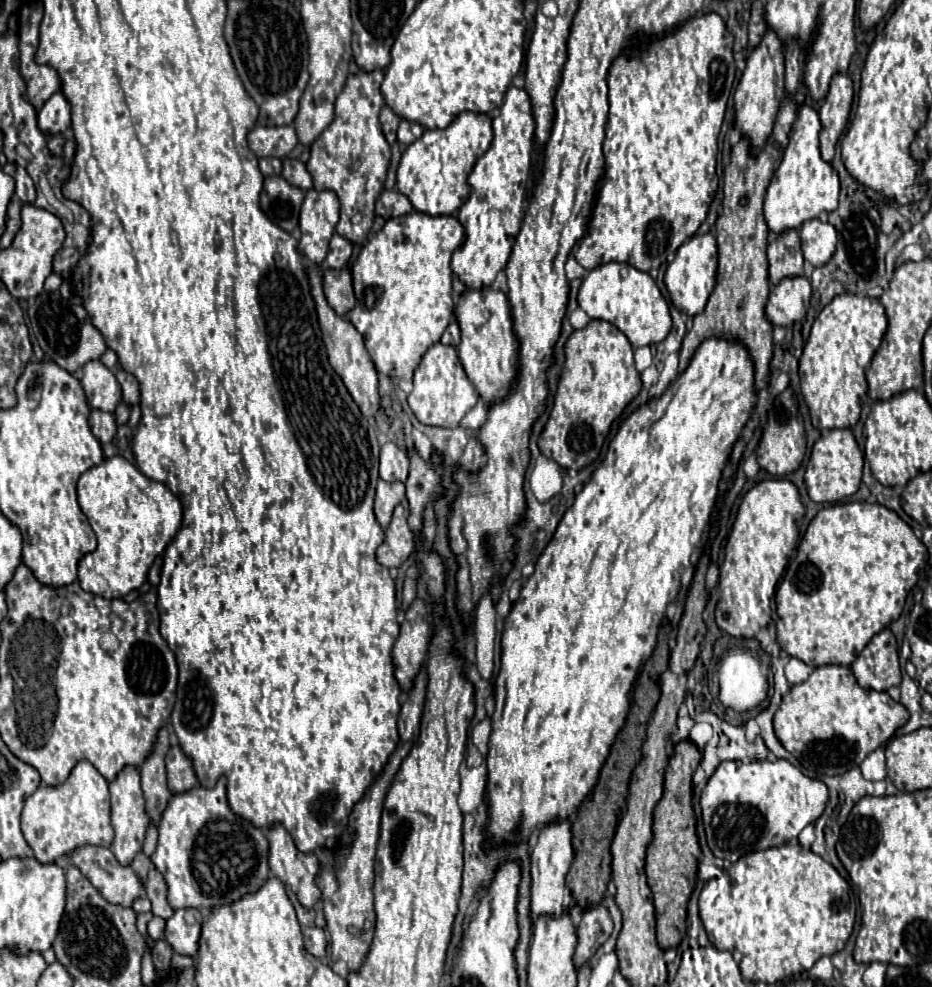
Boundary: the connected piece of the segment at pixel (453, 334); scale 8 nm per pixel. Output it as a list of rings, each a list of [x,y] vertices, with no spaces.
[[[450,322],[450,326],[446,328],[446,332],[442,334],[442,344],[448,344],[448,346],[458,346],[460,344],[460,328],[458,328],[458,322]]]

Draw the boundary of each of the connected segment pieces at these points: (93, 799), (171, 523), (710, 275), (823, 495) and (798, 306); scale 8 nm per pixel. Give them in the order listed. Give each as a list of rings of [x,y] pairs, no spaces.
[[[80,760],[60,786],[42,784],[26,798],[22,810],[22,832],[34,850],[34,856],[44,864],[66,856],[78,846],[110,846],[114,830],[110,824],[110,794],[106,778],[88,760]]]
[[[112,456],[100,466],[86,470],[78,480],[78,504],[98,538],[94,552],[78,562],[78,582],[82,590],[116,598],[140,588],[146,582],[154,558],[166,550],[182,522],[180,500],[166,484],[146,478],[122,456]]]
[[[712,234],[692,236],[688,238],[676,252],[676,258],[668,264],[664,284],[670,294],[672,304],[686,316],[696,316],[704,310],[708,296],[714,290],[716,284],[716,264],[718,264],[718,250],[716,250],[716,238]]]
[[[850,428],[828,430],[822,438],[816,440],[812,448],[812,456],[804,476],[808,496],[814,502],[838,502],[842,498],[852,496],[862,482],[862,466],[864,466],[864,456],[854,440],[852,430]]]
[[[784,278],[770,292],[766,304],[766,318],[772,322],[772,326],[782,328],[800,322],[806,316],[810,294],[812,288],[806,278]]]

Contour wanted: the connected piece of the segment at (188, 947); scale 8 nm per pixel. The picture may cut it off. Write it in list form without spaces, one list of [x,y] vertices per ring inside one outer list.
[[[184,908],[184,910],[174,910],[172,918],[166,920],[164,926],[164,940],[178,952],[178,954],[188,954],[196,956],[198,950],[198,938],[202,930],[202,912]]]

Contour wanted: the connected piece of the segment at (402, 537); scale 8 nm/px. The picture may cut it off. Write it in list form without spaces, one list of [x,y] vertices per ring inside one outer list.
[[[404,504],[396,506],[394,518],[386,530],[386,540],[376,552],[378,562],[386,568],[398,568],[414,552],[414,534],[408,528],[406,516],[408,516],[406,506]]]

